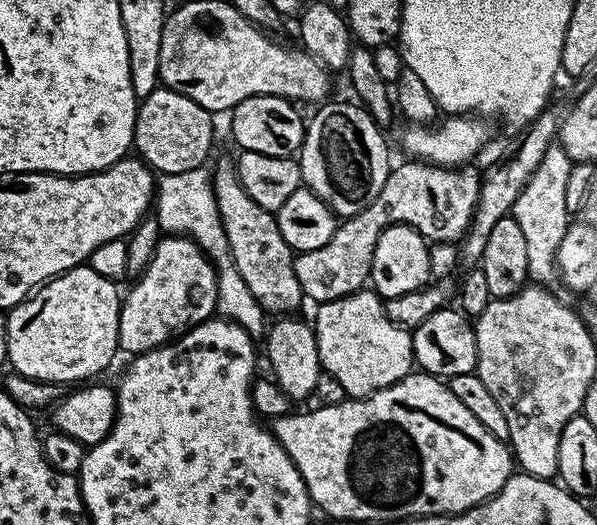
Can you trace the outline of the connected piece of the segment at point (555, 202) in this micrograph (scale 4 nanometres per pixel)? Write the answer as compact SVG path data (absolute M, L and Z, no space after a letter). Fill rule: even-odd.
M559 144L552 145L546 156L542 156L526 188L522 188L522 196L518 196L511 213L511 217L518 220L518 228L522 228L526 239L529 279L553 292L559 291L562 286L557 258L562 238L570 225L570 215L566 208L566 179L570 177L573 165L572 159Z

